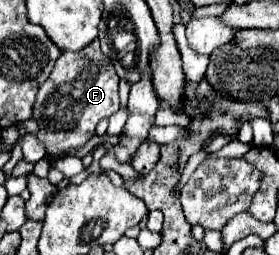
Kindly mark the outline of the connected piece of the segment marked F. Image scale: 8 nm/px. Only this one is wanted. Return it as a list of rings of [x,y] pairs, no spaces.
[[[92,40],[80,52],[60,54],[50,78],[38,92],[32,116],[40,124],[38,140],[46,146],[48,154],[62,154],[62,150],[82,148],[94,136],[96,124],[118,112],[118,80],[120,78],[110,60],[102,54],[98,40]]]

